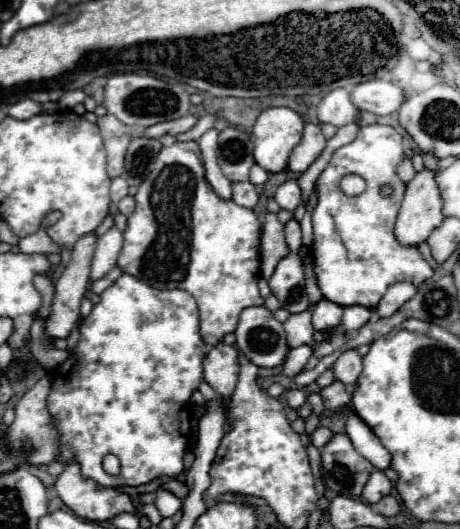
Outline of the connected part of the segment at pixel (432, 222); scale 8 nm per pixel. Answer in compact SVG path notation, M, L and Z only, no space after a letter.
M423 170L407 184L405 198L395 224L395 238L401 246L417 246L443 222L443 200L435 186L435 172Z

